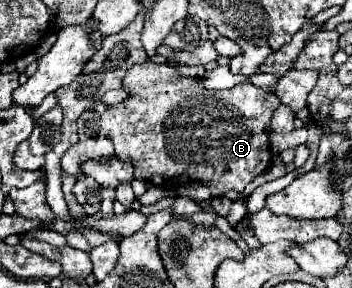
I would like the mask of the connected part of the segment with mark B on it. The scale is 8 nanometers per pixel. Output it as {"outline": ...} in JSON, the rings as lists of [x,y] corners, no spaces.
{"outline":[[[153,61],[133,65],[125,73],[123,89],[129,97],[105,109],[101,115],[101,133],[113,139],[117,159],[133,163],[135,179],[149,181],[157,187],[183,185],[187,181],[205,183],[213,197],[223,197],[227,189],[243,191],[257,175],[269,169],[271,151],[263,131],[269,125],[273,111],[281,105],[275,93],[267,93],[249,81],[235,85],[233,89],[211,91],[203,87],[201,79],[181,77],[171,65],[157,65]]]}

